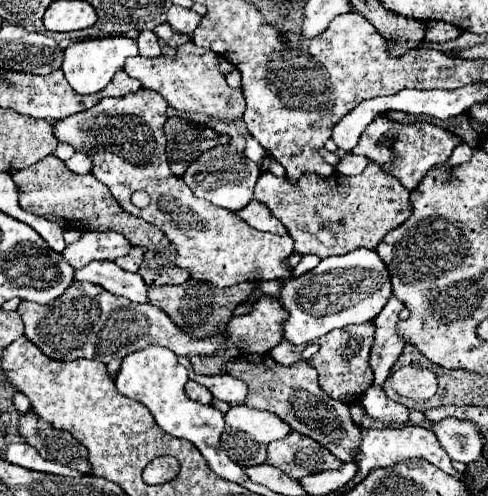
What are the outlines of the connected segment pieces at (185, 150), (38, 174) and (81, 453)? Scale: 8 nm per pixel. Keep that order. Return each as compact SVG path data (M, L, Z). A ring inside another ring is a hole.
M170 117L164 125L168 137L168 163L174 175L182 177L190 161L198 159L208 149L228 143L226 135L218 135L208 127L194 125L180 117Z
M56 155L44 157L42 161L34 163L32 167L26 167L22 171L16 171L14 183L20 187L20 205L28 213L36 213L46 217L48 221L58 223L62 229L78 229L78 231L118 231L124 233L124 237L138 247L148 249L162 249L170 241L166 241L166 235L148 221L142 221L140 217L134 217L126 213L118 201L114 201L112 193L106 189L102 181L98 181L92 173L76 175L66 169L66 163L58 159Z
M34 413L22 415L18 427L26 443L36 447L46 461L68 465L80 473L90 473L86 447L80 441L76 441L70 433L52 429L46 421L42 421Z

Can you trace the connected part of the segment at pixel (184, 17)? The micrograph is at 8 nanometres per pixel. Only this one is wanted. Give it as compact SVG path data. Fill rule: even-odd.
M172 5L166 15L168 15L168 23L176 33L188 33L188 35L194 33L194 29L200 25L200 19L202 19L196 11L184 9L178 5Z

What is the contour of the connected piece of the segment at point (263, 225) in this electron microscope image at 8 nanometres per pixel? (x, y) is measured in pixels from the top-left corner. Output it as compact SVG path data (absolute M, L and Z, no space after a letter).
M250 201L242 211L238 211L238 217L244 219L248 225L260 231L276 233L276 235L286 235L286 227L270 213L270 209L258 201Z

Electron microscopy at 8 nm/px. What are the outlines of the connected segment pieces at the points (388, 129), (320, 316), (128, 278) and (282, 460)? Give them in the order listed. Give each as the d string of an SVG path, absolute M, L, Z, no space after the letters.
M378 117L374 123L366 127L358 145L352 149L352 153L370 157L374 163L382 165L386 173L398 177L402 185L412 191L422 181L422 177L432 167L444 163L452 155L454 147L458 147L460 143L462 143L460 137L454 137L450 131L428 121L416 121L412 125L412 123L390 121L388 117Z
M354 249L352 253L340 257L322 259L318 267L314 267L310 273L304 273L302 277L258 281L254 293L246 299L246 303L254 305L256 301L260 301L262 295L276 297L288 311L288 319L282 327L284 339L294 345L306 345L332 329L374 321L374 317L388 303L392 289L390 273L378 253L370 249Z
M92 261L86 267L74 271L76 281L88 281L104 287L108 293L126 297L136 303L150 303L148 285L138 273L122 271L114 261Z
M296 431L268 445L268 463L292 479L302 479L328 469L340 469L342 465L342 461L326 451L326 447L322 447L318 441L312 441Z

